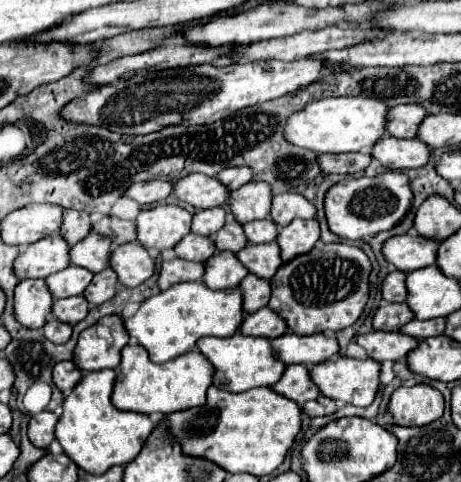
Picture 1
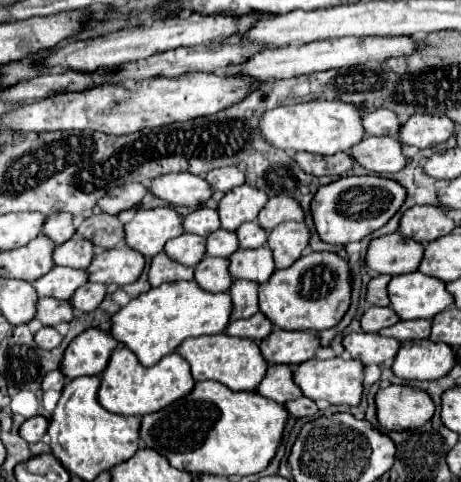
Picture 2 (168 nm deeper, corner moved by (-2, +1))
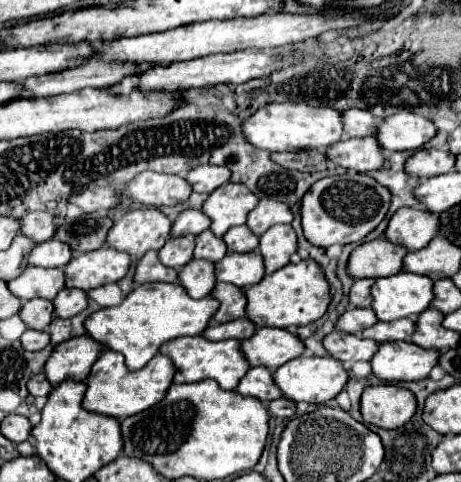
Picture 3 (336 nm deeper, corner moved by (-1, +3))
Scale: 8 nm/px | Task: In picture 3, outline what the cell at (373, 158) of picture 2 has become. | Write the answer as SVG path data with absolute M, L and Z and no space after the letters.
M373 136L341 140L327 152L327 158L337 166L343 166L355 172L379 170L385 164L383 150Z

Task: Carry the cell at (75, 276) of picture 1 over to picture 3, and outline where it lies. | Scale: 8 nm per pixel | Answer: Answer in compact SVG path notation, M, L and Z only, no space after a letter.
M29 266L19 278L9 282L9 290L27 302L31 298L53 300L57 292L65 288L65 270L63 268L35 268Z

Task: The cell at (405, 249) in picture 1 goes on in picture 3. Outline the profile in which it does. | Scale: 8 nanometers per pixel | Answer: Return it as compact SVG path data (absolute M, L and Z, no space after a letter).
M377 238L357 246L351 252L347 270L353 278L383 278L403 270L407 250L385 238Z

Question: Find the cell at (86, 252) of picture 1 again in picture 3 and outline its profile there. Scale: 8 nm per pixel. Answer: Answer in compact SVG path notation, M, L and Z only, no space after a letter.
M51 238L47 242L41 242L33 248L29 254L29 266L41 266L41 268L65 268L69 260L73 258L73 248L67 244L61 244L61 240Z

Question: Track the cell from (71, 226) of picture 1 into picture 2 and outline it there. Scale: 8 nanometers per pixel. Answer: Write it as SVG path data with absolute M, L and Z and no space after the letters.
M58 212L58 214L50 214L42 226L42 234L48 236L56 246L70 240L74 236L74 224L72 224L72 214L66 212Z

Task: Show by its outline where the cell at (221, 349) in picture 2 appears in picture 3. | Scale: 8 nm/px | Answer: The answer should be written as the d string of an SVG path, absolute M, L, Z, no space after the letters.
M191 336L191 338L175 338L169 340L165 346L159 350L161 354L169 356L177 368L177 374L173 378L175 384L183 382L201 382L207 378L213 378L219 382L223 390L235 390L245 372L251 368L249 362L245 360L245 354L241 352L241 342L239 340L223 340L223 342L213 342L203 336Z

